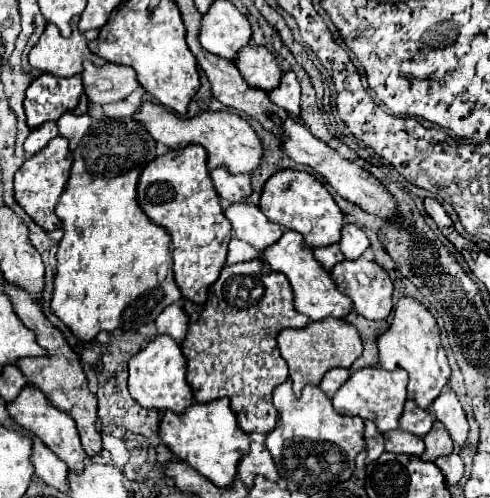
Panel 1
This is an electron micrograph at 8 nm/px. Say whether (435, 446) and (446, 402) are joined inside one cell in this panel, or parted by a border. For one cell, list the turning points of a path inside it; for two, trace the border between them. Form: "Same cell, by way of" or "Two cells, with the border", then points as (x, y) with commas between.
Two cells, with the border (436, 420), (439, 420), (446, 426), (446, 430), (448, 430), (448, 434), (450, 434), (455, 444)

